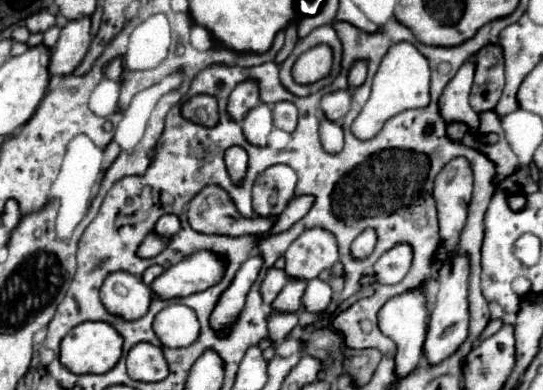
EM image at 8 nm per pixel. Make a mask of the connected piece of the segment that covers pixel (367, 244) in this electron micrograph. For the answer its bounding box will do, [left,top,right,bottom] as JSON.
[352,229,376,259]

